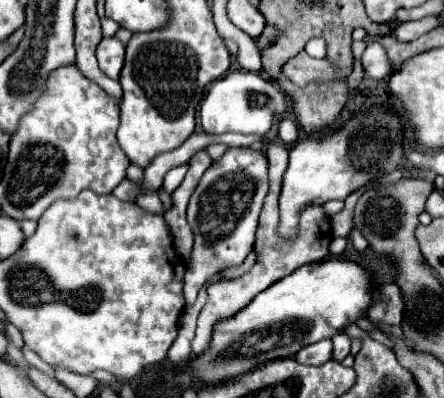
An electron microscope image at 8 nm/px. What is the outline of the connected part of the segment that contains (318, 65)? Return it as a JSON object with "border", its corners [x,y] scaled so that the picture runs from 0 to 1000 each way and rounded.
{"border":[[[687,128],[673,133],[673,143],[660,148],[655,163],[637,168],[637,188],[664,209],[664,214],[691,214],[700,204],[750,204],[755,173],[745,173],[745,153],[732,148],[705,148]]]}

